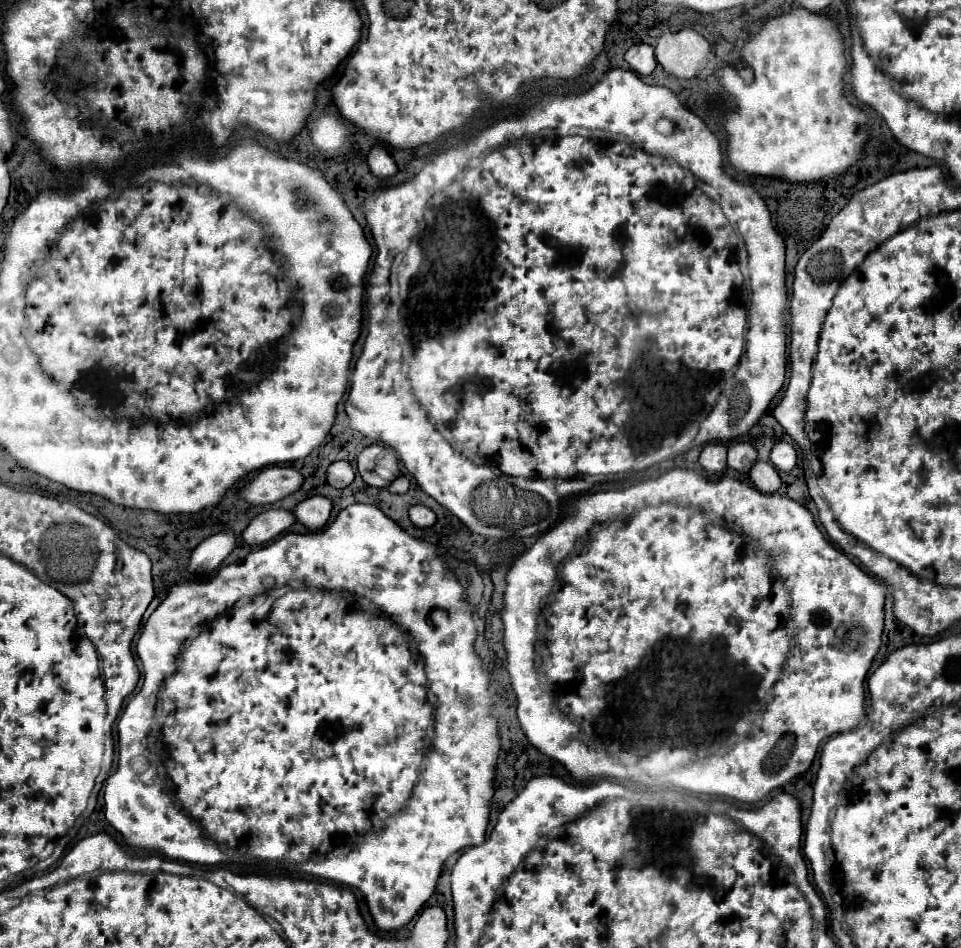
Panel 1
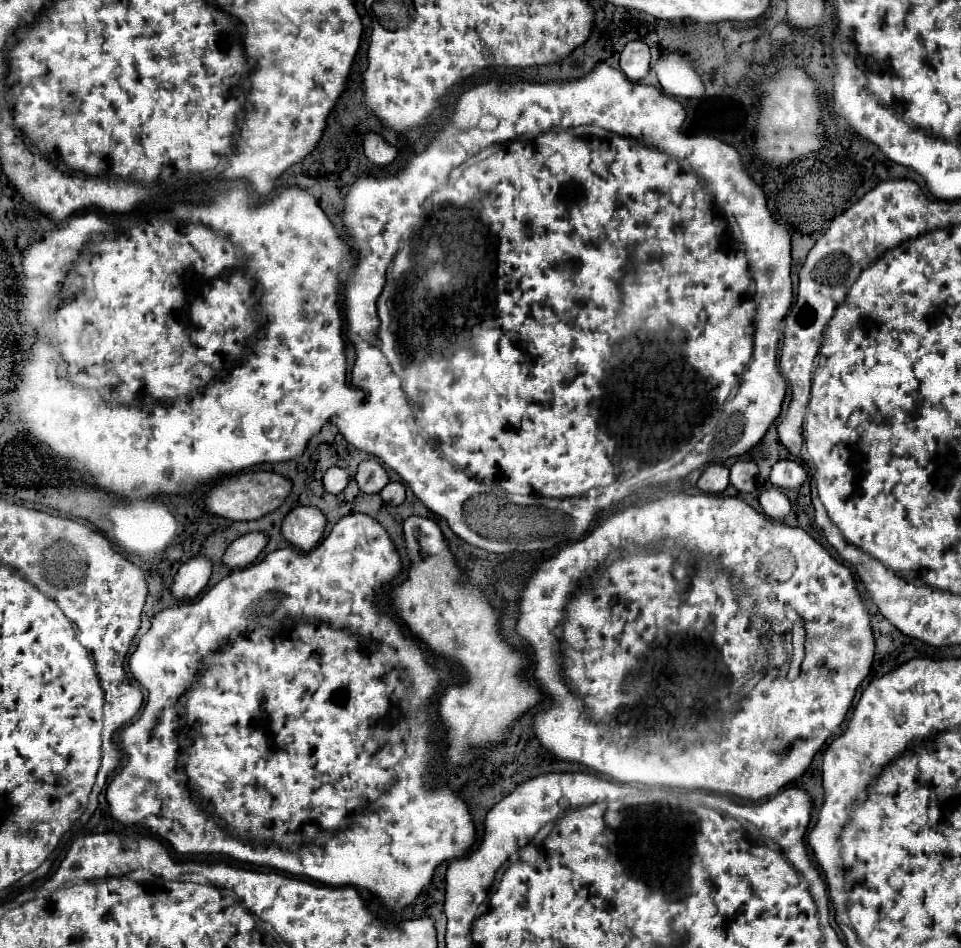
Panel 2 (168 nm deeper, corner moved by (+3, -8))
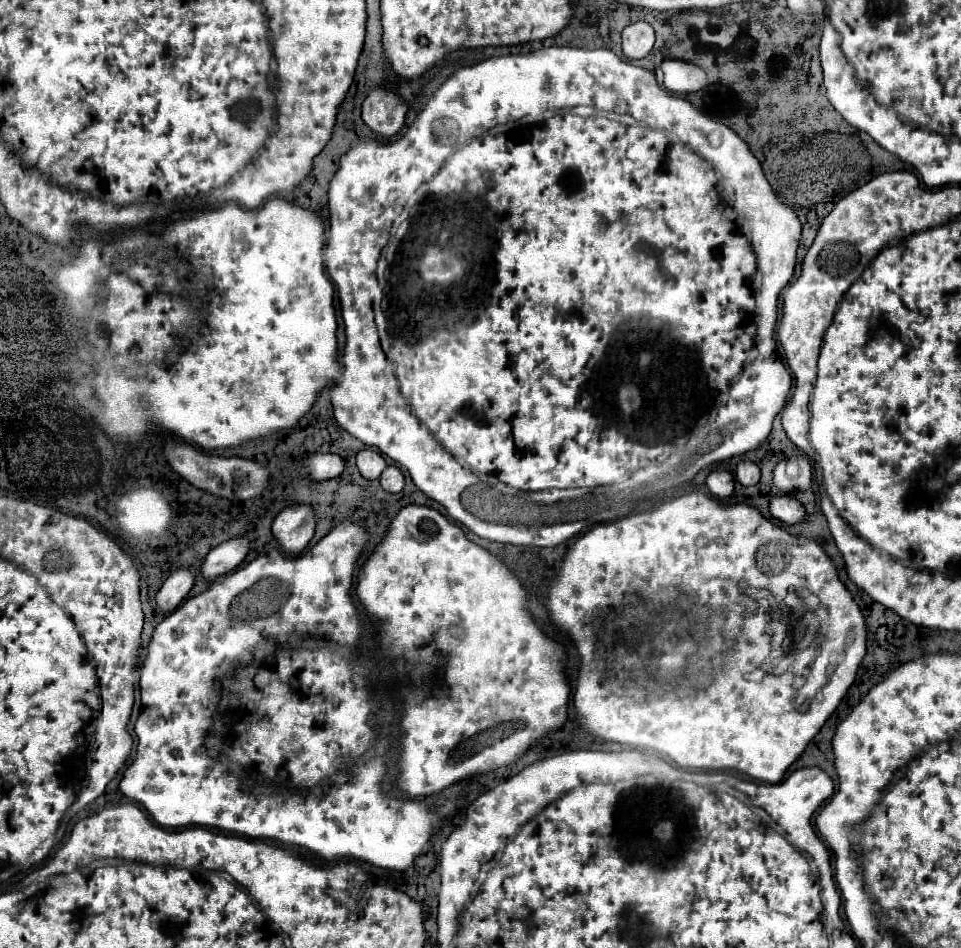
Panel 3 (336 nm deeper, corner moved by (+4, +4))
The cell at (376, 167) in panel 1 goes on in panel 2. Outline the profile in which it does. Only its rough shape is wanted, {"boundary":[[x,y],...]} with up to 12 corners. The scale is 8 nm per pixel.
{"boundary":[[368,132],[364,152],[370,162],[386,166],[396,158],[396,148],[380,134]]}

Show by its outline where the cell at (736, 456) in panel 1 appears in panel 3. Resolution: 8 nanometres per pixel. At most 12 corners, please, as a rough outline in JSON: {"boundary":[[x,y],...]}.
{"boundary":[[751,460],[737,464],[735,476],[743,486],[759,482],[759,466]]}

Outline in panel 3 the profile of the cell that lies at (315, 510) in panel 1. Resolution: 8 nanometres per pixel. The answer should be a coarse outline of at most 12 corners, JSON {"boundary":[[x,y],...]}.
{"boundary":[[287,506],[271,530],[285,552],[303,552],[315,532],[313,508]]}

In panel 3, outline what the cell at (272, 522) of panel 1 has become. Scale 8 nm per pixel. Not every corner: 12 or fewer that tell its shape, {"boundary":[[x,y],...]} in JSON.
{"boundary":[[245,536],[213,548],[201,566],[205,580],[235,570],[251,546]]}

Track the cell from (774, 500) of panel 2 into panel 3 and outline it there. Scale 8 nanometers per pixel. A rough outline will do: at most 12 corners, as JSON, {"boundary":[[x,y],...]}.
{"boundary":[[789,494],[773,496],[771,516],[797,524],[805,520],[805,508]]}

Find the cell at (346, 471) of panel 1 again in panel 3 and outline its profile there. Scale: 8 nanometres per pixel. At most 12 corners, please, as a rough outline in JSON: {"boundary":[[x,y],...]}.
{"boundary":[[337,454],[307,460],[313,480],[331,480],[343,472]]}

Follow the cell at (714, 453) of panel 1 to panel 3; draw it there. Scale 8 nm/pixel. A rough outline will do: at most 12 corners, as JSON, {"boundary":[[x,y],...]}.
{"boundary":[[727,470],[709,472],[705,484],[717,498],[729,498],[733,476]]}

